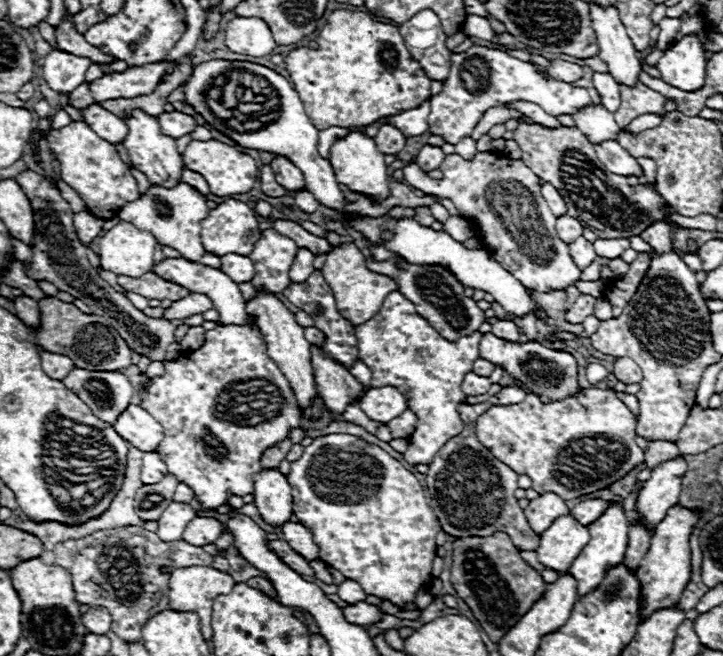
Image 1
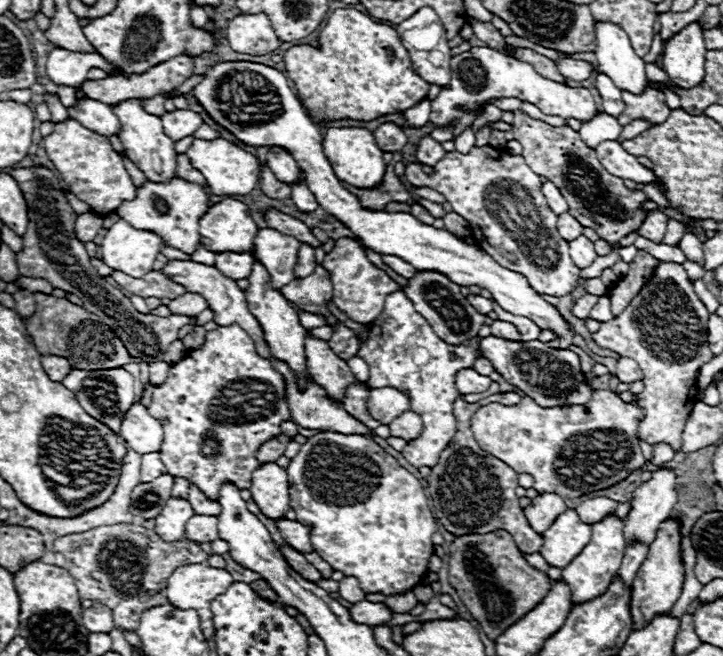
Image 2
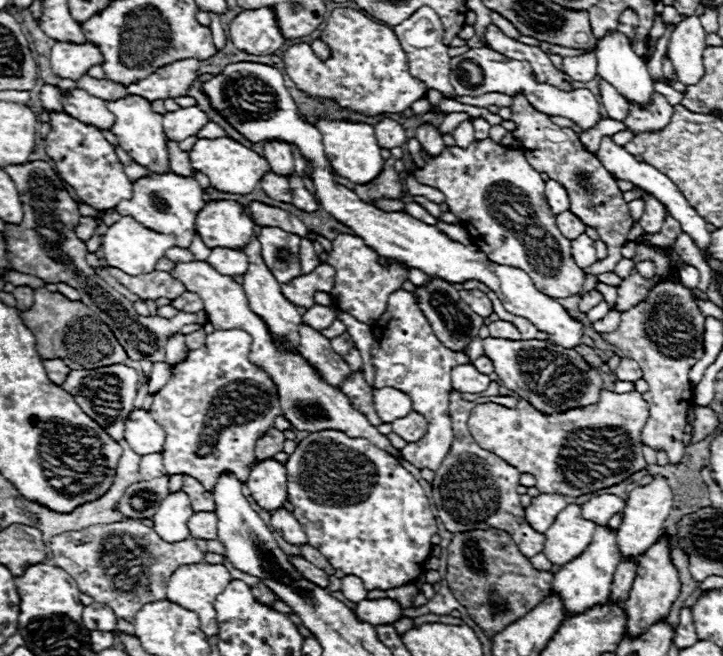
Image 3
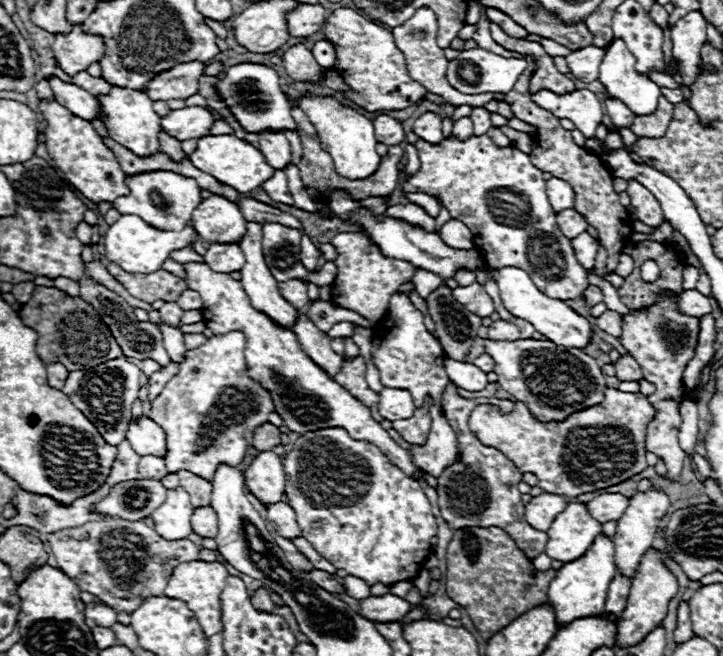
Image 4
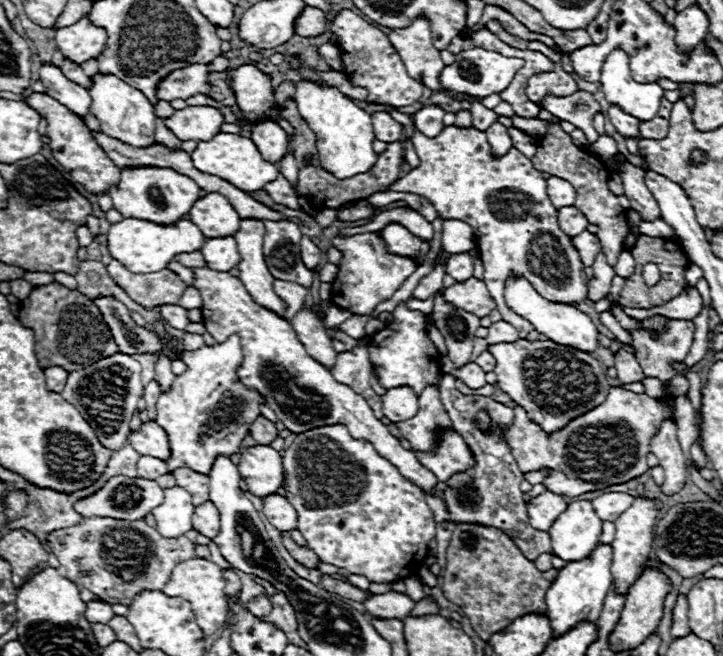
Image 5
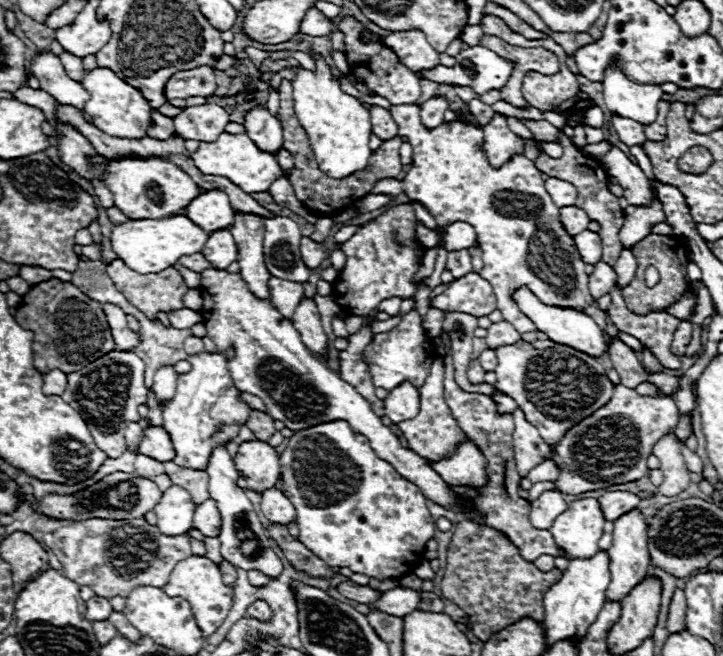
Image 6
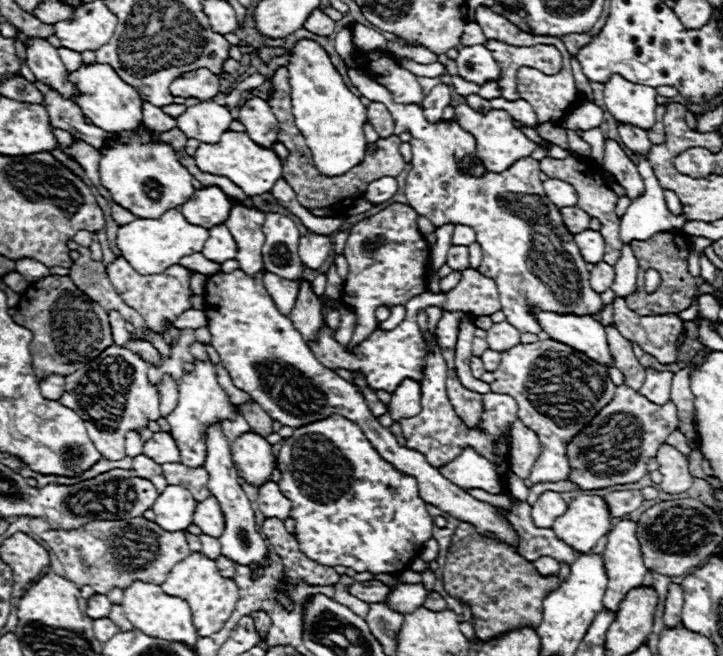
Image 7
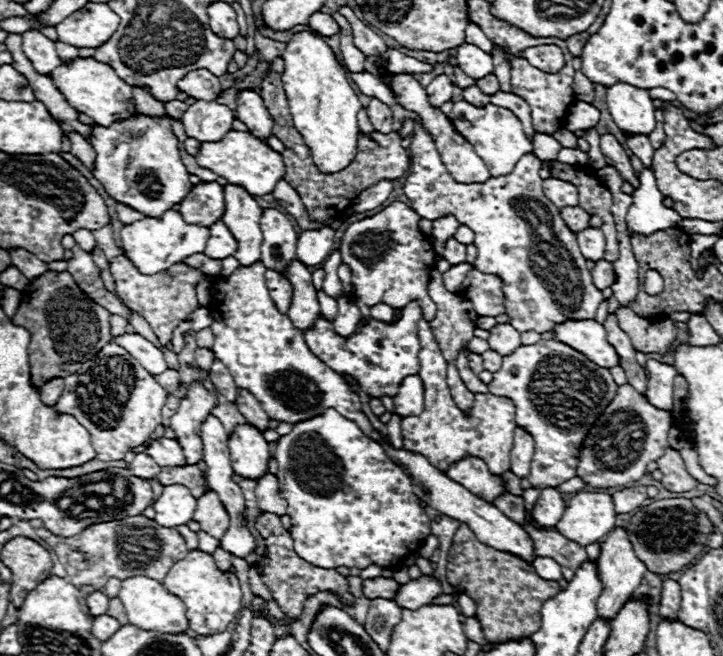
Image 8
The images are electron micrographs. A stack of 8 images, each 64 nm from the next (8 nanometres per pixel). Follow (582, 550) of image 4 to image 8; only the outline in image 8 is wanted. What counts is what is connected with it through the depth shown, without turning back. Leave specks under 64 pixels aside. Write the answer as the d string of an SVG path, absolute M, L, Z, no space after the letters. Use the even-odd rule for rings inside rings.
M578 492L556 524L558 532L582 546L594 544L616 528L616 510L610 494Z

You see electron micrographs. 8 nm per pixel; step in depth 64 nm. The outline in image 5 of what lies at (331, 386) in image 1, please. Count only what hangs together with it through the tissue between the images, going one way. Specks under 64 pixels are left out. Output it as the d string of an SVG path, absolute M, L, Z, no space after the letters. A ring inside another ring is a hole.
M304 306L290 320L290 324L294 324L298 338L302 340L302 344L306 344L306 352L310 352L310 356L314 356L320 364L326 364L328 368L332 368L336 362L336 352L332 348L332 338L326 334L318 314L312 308Z

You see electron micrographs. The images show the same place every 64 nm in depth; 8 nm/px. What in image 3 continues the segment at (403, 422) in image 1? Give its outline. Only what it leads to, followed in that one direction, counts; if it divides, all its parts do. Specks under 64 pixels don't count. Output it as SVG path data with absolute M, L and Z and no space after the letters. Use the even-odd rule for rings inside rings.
M410 412L410 416L392 422L392 432L396 432L406 442L418 442L426 434L428 422L420 412Z

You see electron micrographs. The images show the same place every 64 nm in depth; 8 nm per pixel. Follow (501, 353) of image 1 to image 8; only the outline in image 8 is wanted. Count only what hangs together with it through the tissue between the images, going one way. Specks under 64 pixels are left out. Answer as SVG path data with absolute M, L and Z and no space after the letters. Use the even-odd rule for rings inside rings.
M540 340L530 346L520 346L516 352L504 358L502 368L494 372L492 382L488 384L488 392L494 396L506 396L516 406L516 424L524 428L534 438L534 456L532 456L532 468L528 474L528 480L534 488L552 486L556 488L562 482L568 482L576 476L578 466L578 452L588 436L594 422L604 412L606 404L614 398L618 390L618 384L614 382L608 368L600 368L594 362L590 362L586 356L582 356L578 350L558 342L558 340Z

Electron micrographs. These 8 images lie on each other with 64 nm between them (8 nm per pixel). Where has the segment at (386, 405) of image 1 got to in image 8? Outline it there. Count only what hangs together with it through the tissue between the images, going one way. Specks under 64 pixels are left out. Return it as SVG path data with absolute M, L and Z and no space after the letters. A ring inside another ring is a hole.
M418 374L402 380L400 392L394 396L394 408L398 416L418 416L424 410L424 382Z

